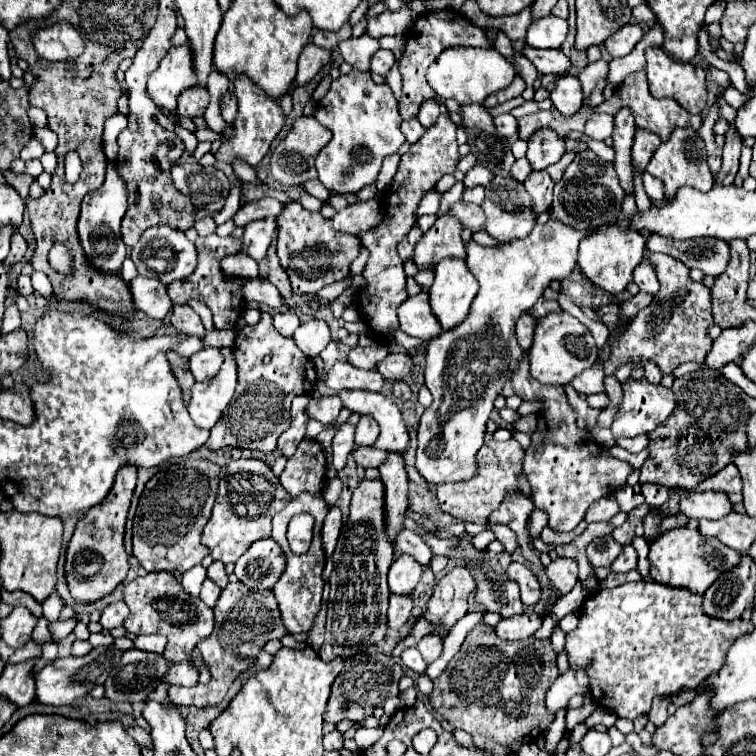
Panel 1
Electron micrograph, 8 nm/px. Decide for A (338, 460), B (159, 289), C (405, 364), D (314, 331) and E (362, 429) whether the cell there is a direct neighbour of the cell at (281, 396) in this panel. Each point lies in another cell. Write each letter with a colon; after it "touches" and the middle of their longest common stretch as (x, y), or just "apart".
A: apart
B: apart
C: apart
D: touches (300, 349)
E: apart

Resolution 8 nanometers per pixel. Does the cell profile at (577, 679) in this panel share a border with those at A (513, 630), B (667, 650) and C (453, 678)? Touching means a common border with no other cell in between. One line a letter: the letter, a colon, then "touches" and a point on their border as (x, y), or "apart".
A: apart
B: touches (585, 674)
C: touches (545, 695)

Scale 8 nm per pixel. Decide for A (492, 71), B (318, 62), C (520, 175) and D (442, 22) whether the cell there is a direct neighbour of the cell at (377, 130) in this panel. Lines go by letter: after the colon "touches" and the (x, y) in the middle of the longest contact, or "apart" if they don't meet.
A: apart
B: apart
C: apart
D: touches (399, 111)

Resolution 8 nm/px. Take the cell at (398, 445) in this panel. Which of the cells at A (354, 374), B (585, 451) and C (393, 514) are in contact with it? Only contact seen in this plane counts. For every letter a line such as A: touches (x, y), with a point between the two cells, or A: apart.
A: touches (359, 389)
B: apart
C: touches (395, 452)

